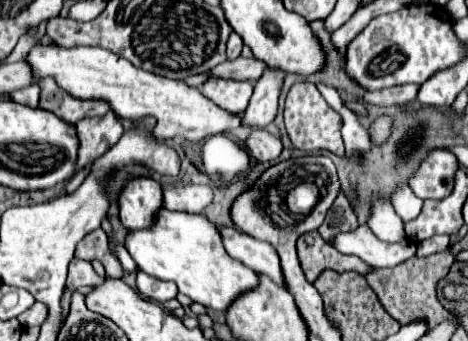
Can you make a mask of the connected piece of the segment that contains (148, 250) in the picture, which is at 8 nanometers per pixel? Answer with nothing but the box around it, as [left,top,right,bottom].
[126,210,260,312]

